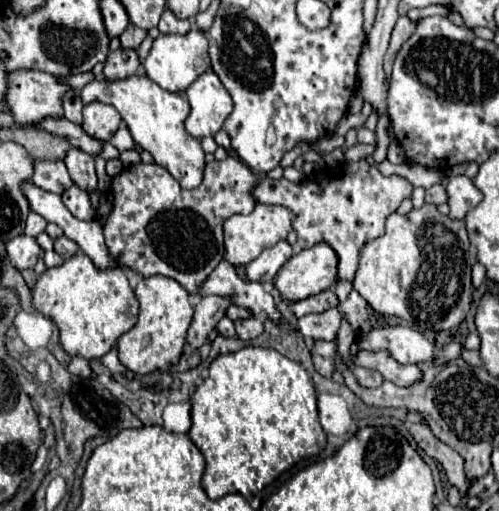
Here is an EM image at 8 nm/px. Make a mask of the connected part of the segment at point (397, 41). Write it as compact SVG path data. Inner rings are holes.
M399 16L395 28L393 28L393 34L391 34L391 44L389 44L389 50L385 54L385 72L389 74L391 72L391 66L393 66L393 60L401 48L401 44L405 40L409 40L415 32L415 22L409 18L409 16Z

